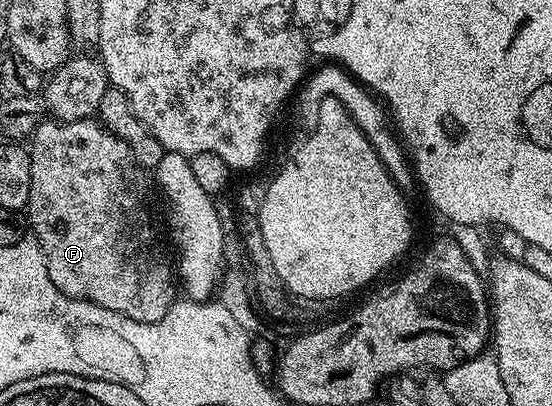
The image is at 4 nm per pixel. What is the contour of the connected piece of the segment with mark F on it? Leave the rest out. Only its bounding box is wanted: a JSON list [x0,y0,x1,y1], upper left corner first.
[24,118,176,323]

